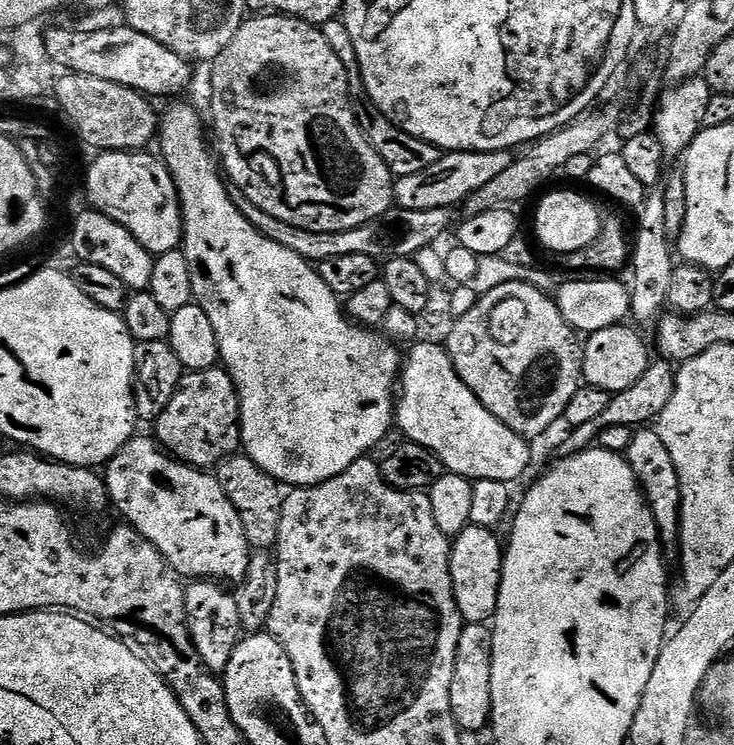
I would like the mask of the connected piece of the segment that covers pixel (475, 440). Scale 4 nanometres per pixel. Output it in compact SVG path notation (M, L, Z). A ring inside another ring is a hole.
M416 342L406 352L406 359L402 364L402 387L398 392L398 403L394 424L397 429L405 432L407 439L418 446L426 446L433 454L444 463L445 469L451 475L465 476L467 480L477 481L482 479L502 480L513 482L528 468L532 460L532 448L527 439L510 430L501 420L494 418L486 406L462 382L456 373L456 367L448 357L448 349L443 343L420 344Z

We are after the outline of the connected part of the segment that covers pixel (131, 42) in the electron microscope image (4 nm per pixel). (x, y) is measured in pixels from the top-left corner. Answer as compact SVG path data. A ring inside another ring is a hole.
M127 26L100 28L97 32L49 27L44 38L46 54L57 69L118 83L148 98L176 96L192 80L193 65L189 61L160 42L154 42L154 38L146 38L146 34Z

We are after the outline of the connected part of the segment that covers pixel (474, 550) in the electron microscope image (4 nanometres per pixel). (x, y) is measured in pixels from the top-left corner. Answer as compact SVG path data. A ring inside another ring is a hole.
M469 524L451 541L450 578L454 598L462 618L469 624L488 624L496 614L505 553L502 540L496 534L493 529Z

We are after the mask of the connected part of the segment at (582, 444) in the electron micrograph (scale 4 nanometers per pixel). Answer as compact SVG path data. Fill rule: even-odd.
M663 358L657 359L657 361L657 364L656 361L649 363L646 374L642 374L642 378L638 378L638 382L634 386L630 386L630 390L615 393L610 406L606 406L606 410L602 410L601 416L594 418L594 422L586 422L586 426L571 429L567 433L569 436L560 444L559 455L561 457L572 456L576 452L593 447L599 441L600 432L604 428L626 426L635 429L637 426L647 425L659 418L662 410L666 410L667 404L670 403L670 398L674 398L677 369Z

